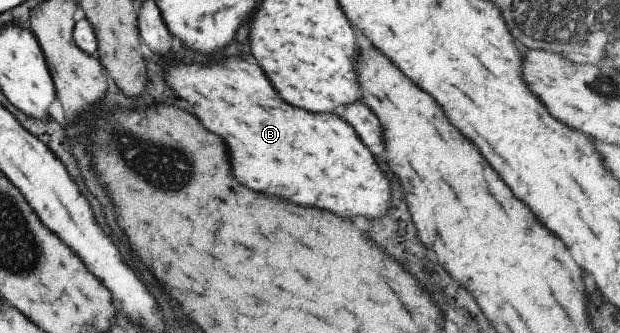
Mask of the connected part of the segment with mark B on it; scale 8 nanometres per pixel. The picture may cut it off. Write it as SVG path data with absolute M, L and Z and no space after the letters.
M238 56L224 58L216 64L168 61L162 69L165 84L192 106L194 116L208 132L222 138L228 148L232 174L246 188L284 198L292 204L322 208L342 218L378 218L384 214L386 202L390 198L388 182L378 170L372 154L356 138L350 125L340 120L338 114L313 113L284 104L284 100L276 96L261 68Z

